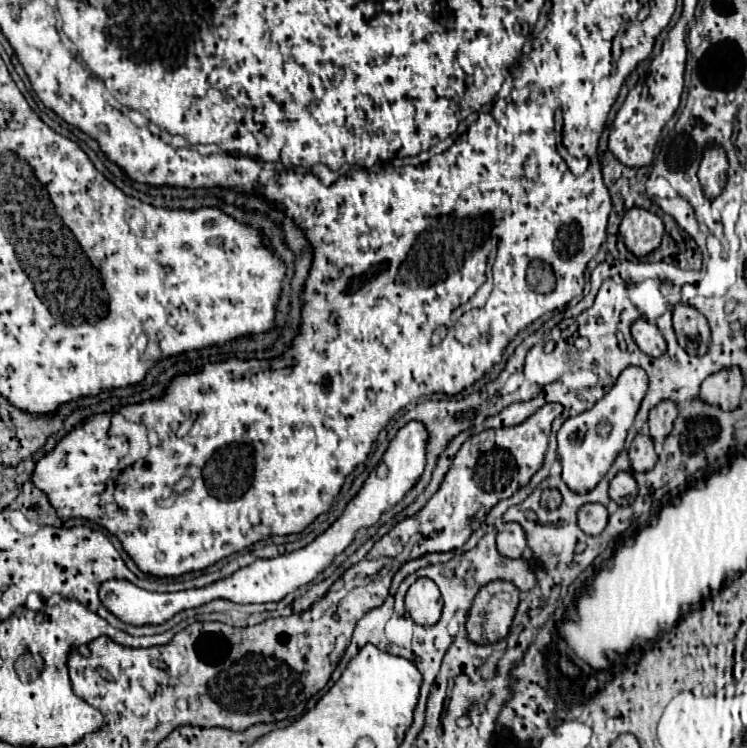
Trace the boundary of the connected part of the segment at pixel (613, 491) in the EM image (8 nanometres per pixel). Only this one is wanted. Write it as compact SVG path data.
M620 471L612 481L610 481L610 497L618 505L630 505L638 495L638 485L636 479L628 471Z

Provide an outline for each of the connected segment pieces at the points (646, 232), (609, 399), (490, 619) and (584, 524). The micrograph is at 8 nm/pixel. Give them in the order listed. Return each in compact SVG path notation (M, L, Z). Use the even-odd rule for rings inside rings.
M632 207L626 211L620 223L620 235L628 251L632 251L636 257L644 257L660 245L664 235L664 223L658 215L646 209Z
M628 367L620 373L612 389L596 401L596 405L576 417L564 421L558 431L558 455L562 463L562 479L574 493L592 491L598 481L608 473L616 455L624 449L626 433L634 423L636 411L646 395L648 377L640 367Z
M492 581L480 589L476 595L466 631L470 641L478 645L488 645L504 639L512 625L520 603L520 589L510 581Z
M586 503L578 513L578 527L586 535L600 535L608 525L608 511L600 503Z

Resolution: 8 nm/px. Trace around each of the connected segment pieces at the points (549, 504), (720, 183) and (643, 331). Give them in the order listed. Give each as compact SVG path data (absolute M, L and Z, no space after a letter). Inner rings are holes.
M544 489L540 503L542 503L542 507L546 507L546 509L556 509L556 507L562 503L562 495L560 495L558 489Z
M710 145L704 151L704 157L698 169L698 179L706 197L716 197L722 193L726 185L726 173L728 173L726 151L718 145Z
M636 319L632 323L632 337L636 345L650 357L660 357L666 351L666 341L660 329L646 319Z

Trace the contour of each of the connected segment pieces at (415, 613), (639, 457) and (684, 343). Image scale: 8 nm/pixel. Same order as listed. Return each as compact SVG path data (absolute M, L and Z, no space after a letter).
M416 579L406 593L406 611L418 625L436 625L442 613L438 585L430 579Z
M636 435L630 445L630 463L634 471L648 471L656 465L658 455L654 451L654 441L648 435Z
M674 305L672 323L680 347L688 355L704 355L710 343L710 327L706 317L690 305Z

